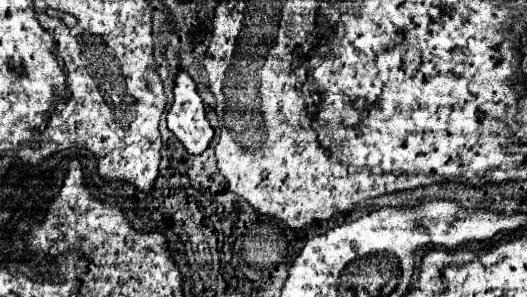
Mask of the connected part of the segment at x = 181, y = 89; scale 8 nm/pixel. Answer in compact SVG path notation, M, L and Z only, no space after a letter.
M181 68L175 76L173 94L175 100L167 114L167 126L191 154L201 154L213 138L213 128L209 126L193 78L189 74L183 74Z

